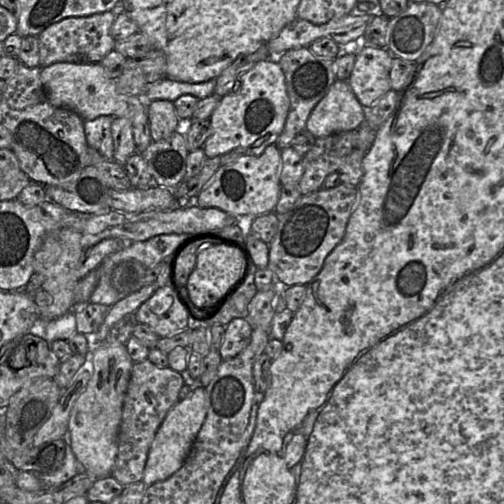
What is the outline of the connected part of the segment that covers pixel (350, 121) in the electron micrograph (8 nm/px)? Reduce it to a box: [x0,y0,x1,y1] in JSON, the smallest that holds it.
[306,80,366,138]

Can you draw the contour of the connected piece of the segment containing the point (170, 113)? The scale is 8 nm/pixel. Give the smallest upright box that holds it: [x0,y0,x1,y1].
[147,100,185,141]

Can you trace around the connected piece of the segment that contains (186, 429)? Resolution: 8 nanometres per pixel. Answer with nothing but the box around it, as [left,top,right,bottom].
[142,386,206,485]

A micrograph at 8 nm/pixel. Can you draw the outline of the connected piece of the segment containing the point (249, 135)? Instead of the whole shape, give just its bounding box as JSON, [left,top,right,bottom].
[202,58,290,158]

